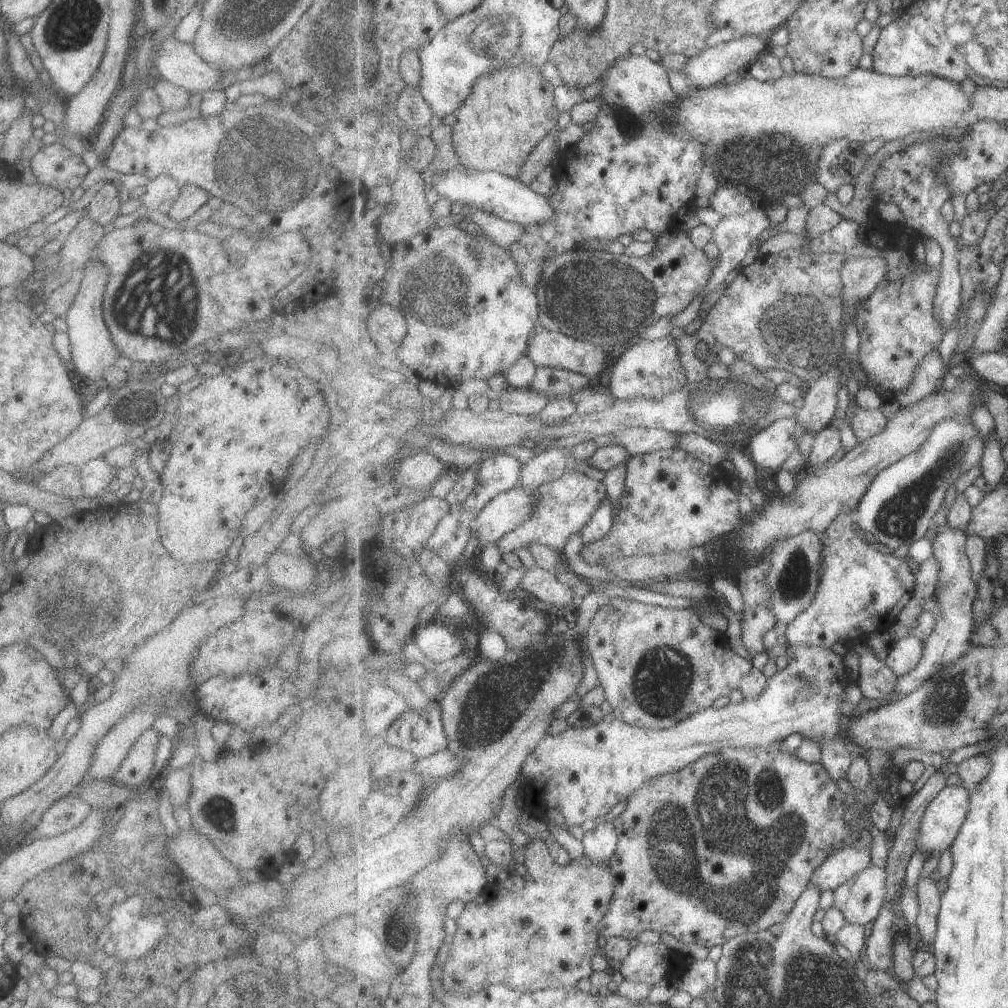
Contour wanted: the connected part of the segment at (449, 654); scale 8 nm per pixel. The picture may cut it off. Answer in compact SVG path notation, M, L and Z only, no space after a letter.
M434 622L419 626L416 631L416 640L422 652L434 662L446 662L468 650L460 630L452 627L450 622L443 626Z

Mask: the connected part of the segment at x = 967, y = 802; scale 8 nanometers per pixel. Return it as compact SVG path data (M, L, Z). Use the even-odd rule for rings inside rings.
M946 788L930 804L923 819L918 848L926 858L943 855L953 847L972 807L971 790Z

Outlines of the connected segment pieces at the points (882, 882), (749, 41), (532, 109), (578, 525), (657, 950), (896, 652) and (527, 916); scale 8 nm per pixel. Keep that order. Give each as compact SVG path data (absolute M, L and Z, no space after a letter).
M871 865L834 892L834 906L844 912L849 923L866 925L881 916L889 894L886 868Z
M736 36L729 42L710 47L698 57L688 58L682 72L692 88L713 88L726 76L745 69L768 46L769 36Z
M524 64L482 76L468 101L456 114L458 122L454 126L453 140L462 168L520 177L534 150L560 122L561 111L557 108L555 92L556 87L542 76L540 67L531 65Z
M571 469L561 478L540 487L537 490L537 496L539 501L533 517L498 542L498 548L503 557L524 549L529 550L533 542L562 552L572 536L583 533L594 519L599 506L607 500L604 482L598 482L583 472Z
M664 942L637 943L620 970L625 979L656 985L666 978L666 966L672 958L672 950Z
M909 636L897 640L890 657L887 659L887 665L897 676L902 677L913 672L920 665L924 652L924 638Z
M539 839L532 840L526 849L528 871L525 875L510 874L506 881L489 885L477 900L467 902L458 918L461 928L456 942L452 944L449 958L442 969L446 990L474 995L503 983L525 992L537 992L578 987L581 980L589 980L594 975L592 960L597 953L603 953L598 946L600 924L609 914L617 892L611 864L597 864L585 854L569 866L559 866L550 856L547 842Z

